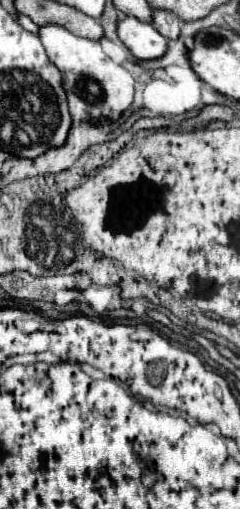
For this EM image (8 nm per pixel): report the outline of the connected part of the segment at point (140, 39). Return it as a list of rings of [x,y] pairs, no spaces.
[[[125,17],[117,25],[117,35],[139,61],[159,59],[167,51],[167,39],[149,23]]]

